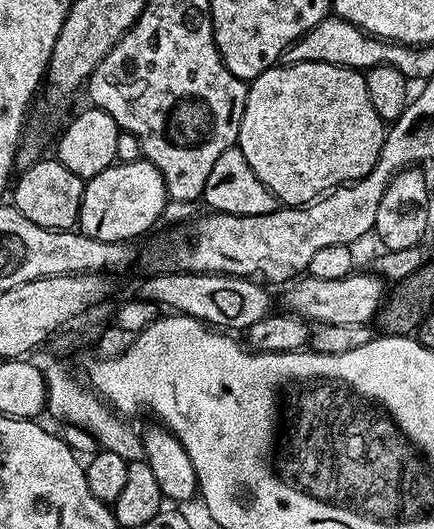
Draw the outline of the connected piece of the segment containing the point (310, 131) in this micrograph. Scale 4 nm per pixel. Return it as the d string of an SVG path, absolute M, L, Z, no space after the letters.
M302 62L301 64L284 64L267 68L257 80L248 84L248 97L240 123L238 147L242 150L242 154L246 154L246 162L250 162L250 170L254 170L254 174L258 174L258 178L262 178L264 185L276 195L277 201L281 205L303 206L320 199L321 196L331 192L333 188L347 185L354 180L361 180L363 176L370 174L370 170L378 162L378 154L382 150L385 131L385 121L378 118L378 110L374 110L373 104L370 103L370 94L366 94L363 71L334 66L326 62Z

